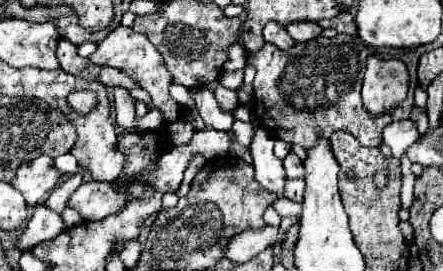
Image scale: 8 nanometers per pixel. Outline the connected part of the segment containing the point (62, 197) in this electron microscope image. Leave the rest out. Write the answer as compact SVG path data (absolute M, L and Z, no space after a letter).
M78 172L78 174L74 174L74 176L70 176L70 178L66 178L60 186L56 186L54 190L52 190L52 194L44 200L44 204L48 206L48 208L52 208L54 212L64 212L66 208L68 208L68 196L72 196L72 192L82 184L82 178L84 178L84 174L82 172Z

